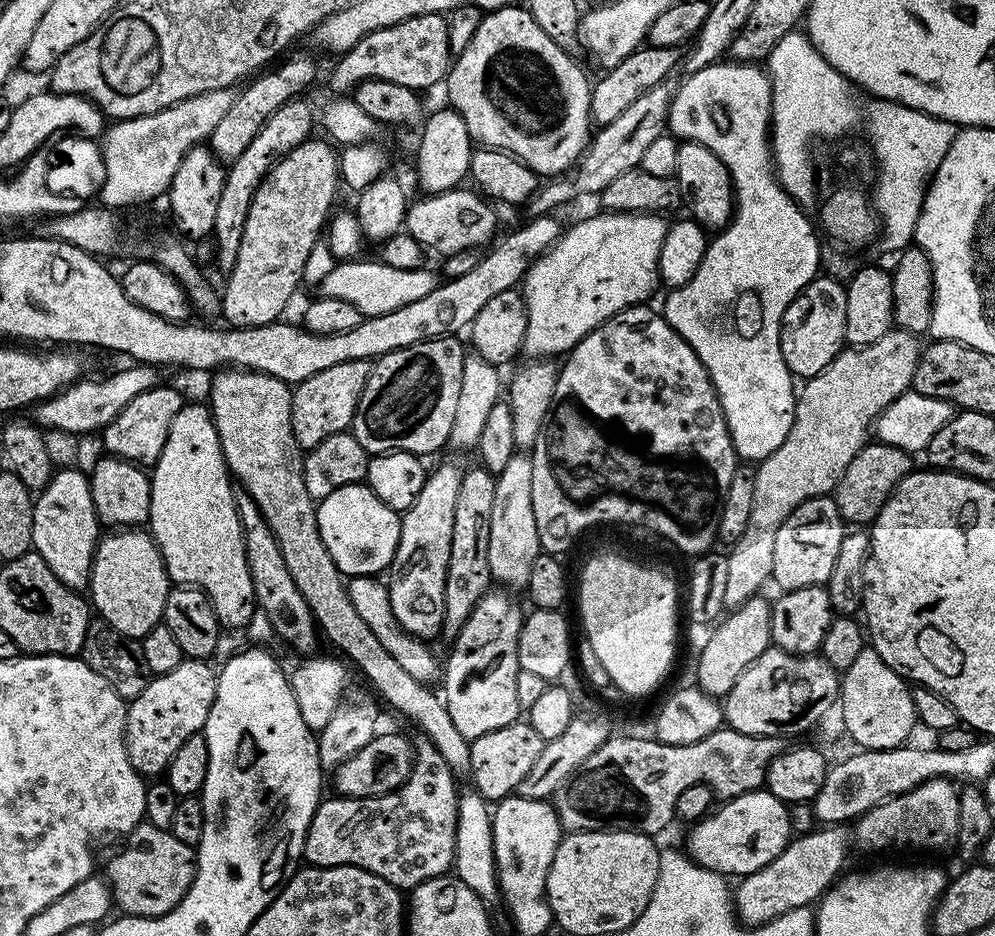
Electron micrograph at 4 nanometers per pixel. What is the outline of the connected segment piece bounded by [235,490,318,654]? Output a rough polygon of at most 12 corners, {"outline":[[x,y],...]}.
{"outline":[[262,510],[236,513],[259,611],[277,637],[315,653],[316,619]]}

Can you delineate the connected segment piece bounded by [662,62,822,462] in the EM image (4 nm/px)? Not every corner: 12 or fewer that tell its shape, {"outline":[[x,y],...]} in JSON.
{"outline":[[710,64],[667,127],[722,158],[731,222],[665,322],[716,387],[737,457],[786,442],[780,323],[821,237],[776,179],[772,87]]}

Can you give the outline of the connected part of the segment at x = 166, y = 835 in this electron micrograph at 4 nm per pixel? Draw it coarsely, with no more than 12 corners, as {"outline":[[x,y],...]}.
{"outline":[[142,822],[104,860],[125,916],[165,916],[196,877],[197,849]]}

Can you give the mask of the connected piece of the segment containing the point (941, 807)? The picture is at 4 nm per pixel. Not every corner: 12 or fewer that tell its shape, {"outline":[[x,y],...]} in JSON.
{"outline":[[927,780],[855,821],[864,852],[951,849],[957,785]]}

